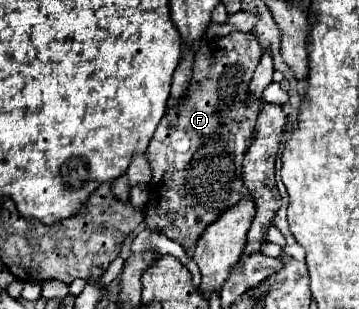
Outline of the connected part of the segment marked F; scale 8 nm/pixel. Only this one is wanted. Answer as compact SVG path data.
M230 33L222 39L204 43L194 55L192 81L188 93L172 107L168 107L162 117L146 155L150 157L150 199L144 209L144 223L148 229L164 233L168 239L180 243L186 251L196 245L204 229L214 223L226 207L234 207L244 195L246 187L242 183L242 159L250 147L250 139L256 125L256 115L262 107L262 99L254 99L248 93L248 85L256 65L260 63L262 47L254 33Z

